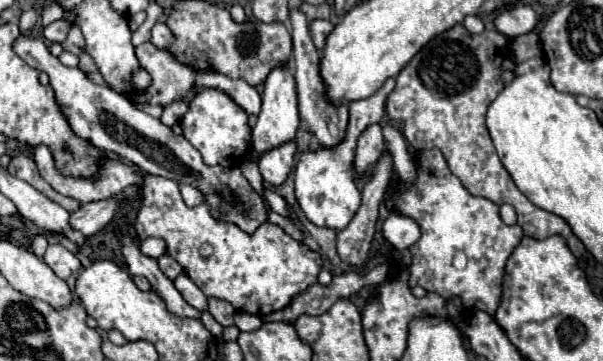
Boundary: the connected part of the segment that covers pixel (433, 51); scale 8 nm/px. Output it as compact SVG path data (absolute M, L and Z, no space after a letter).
M460 24L446 30L426 44L396 76L396 88L386 102L386 114L390 120L400 120L404 124L402 134L414 150L438 148L450 172L472 196L488 198L498 206L512 204L524 234L538 240L560 234L568 244L574 244L576 236L560 216L534 206L516 188L490 142L484 116L488 104L504 88L500 80L500 56L502 60L508 56L508 40L496 30L484 30L478 36L468 34Z

